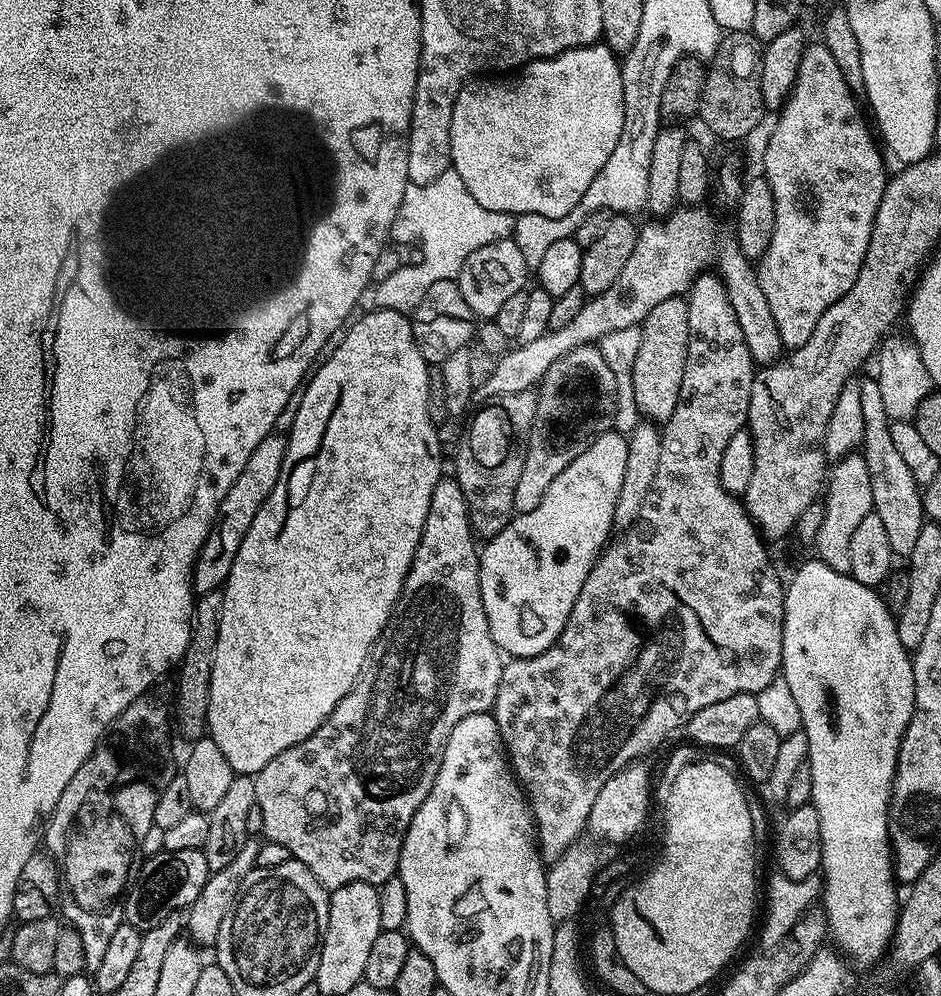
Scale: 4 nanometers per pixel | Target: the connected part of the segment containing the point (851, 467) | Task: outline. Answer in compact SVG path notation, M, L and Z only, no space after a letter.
M859 451L851 452L831 465L826 477L826 495L823 500L824 516L819 517L820 525L814 541L815 555L826 566L850 573L850 537L862 523L862 518L873 511L870 473Z

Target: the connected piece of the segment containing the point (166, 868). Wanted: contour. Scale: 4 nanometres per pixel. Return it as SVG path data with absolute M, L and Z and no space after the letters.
M203 850L162 851L147 857L143 863L139 865L124 898L124 923L134 926L141 934L158 926L158 922L170 914L191 908L210 875Z

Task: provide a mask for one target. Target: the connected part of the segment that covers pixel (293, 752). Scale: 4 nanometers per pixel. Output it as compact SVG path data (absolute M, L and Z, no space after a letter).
M441 478L438 486L434 486L434 494L430 494L430 510L426 514L426 526L422 526L422 538L418 542L418 550L414 550L414 558L410 562L410 570L406 574L404 588L400 592L400 597L396 605L392 607L390 618L386 626L380 632L376 644L372 648L368 661L364 664L359 678L354 682L354 686L334 706L332 713L298 746L290 746L290 750L282 750L278 758L271 762L266 762L262 770L256 773L254 779L254 794L256 804L262 810L262 826L264 827L262 836L269 844L286 846L291 859L302 862L314 878L326 889L341 888L350 882L366 882L367 884L382 885L391 876L397 875L400 867L400 851L406 838L406 830L422 802L426 802L426 794L436 781L436 775L442 762L442 754L446 750L446 742L453 732L454 726L462 722L470 714L487 712L496 703L498 694L498 682L502 682L502 670L506 660L500 648L494 642L490 634L490 626L486 622L486 610L482 606L482 590L480 589L480 554L478 551L478 540L472 530L472 523L468 517L468 503L462 494L462 486L454 478Z

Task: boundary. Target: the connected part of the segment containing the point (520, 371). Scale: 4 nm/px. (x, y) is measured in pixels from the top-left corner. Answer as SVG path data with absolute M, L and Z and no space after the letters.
M680 206L663 222L652 222L656 224L648 224L645 228L643 225L636 233L634 254L630 254L618 279L608 289L602 290L602 294L585 299L582 310L578 310L576 317L566 322L566 326L551 329L542 334L542 338L534 338L534 342L517 343L509 347L497 359L490 378L476 385L475 399L483 402L502 394L518 394L535 389L546 370L550 370L550 366L554 366L562 354L570 354L570 350L583 344L596 344L614 330L626 330L643 324L646 314L650 314L658 302L684 296L694 281L711 269L708 267L712 263L716 263L715 275L726 286L726 294L730 294L730 306L734 306L734 315L738 318L742 338L746 340L753 361L760 366L775 364L781 359L785 346L778 334L778 325L774 323L774 314L766 303L757 269L753 261L742 254L735 239L720 240L716 220L705 208Z

